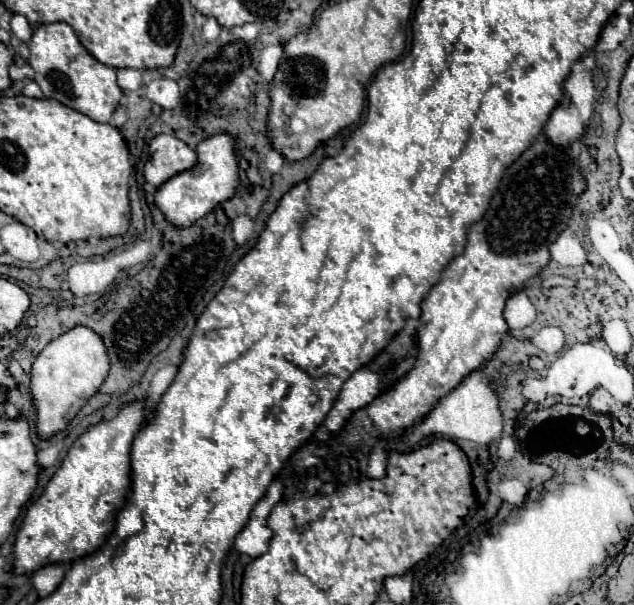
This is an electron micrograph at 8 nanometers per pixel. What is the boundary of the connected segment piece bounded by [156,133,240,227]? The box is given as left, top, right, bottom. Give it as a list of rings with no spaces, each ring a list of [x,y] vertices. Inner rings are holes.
[[[216,133],[196,147],[198,153],[198,165],[182,171],[180,175],[174,175],[164,183],[156,193],[156,205],[162,209],[166,219],[174,225],[188,227],[196,219],[210,213],[220,203],[234,197],[240,177],[238,177],[238,161],[236,161],[236,139],[230,133]]]

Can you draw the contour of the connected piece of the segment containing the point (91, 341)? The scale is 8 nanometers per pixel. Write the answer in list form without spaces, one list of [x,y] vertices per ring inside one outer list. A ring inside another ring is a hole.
[[[74,327],[52,343],[36,357],[30,371],[30,397],[36,407],[36,433],[40,439],[50,439],[68,427],[68,419],[78,415],[82,405],[98,393],[108,375],[108,355],[102,339],[86,327]]]

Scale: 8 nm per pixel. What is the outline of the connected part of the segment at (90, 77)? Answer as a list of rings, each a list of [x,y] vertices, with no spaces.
[[[66,23],[38,25],[28,43],[28,63],[36,71],[34,81],[44,91],[44,97],[56,99],[58,103],[76,109],[98,123],[108,123],[124,93],[116,81],[116,69],[96,61],[78,41],[74,29]]]

